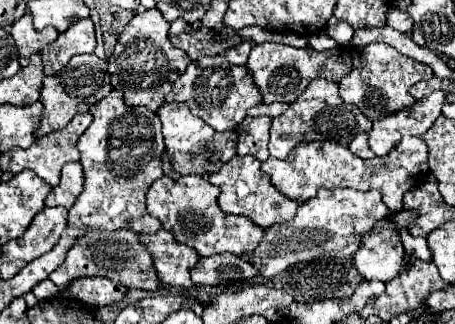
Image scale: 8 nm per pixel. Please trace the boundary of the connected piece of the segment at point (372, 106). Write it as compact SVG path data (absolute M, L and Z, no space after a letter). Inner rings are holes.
M383 42L351 48L351 58L353 58L353 66L351 66L351 72L339 82L339 94L349 104L355 104L357 108L361 108L369 120L377 120L383 112L395 112L399 108L411 106L415 98L409 96L409 88L419 80L433 78L433 70L427 64L415 62L395 52L395 48Z

